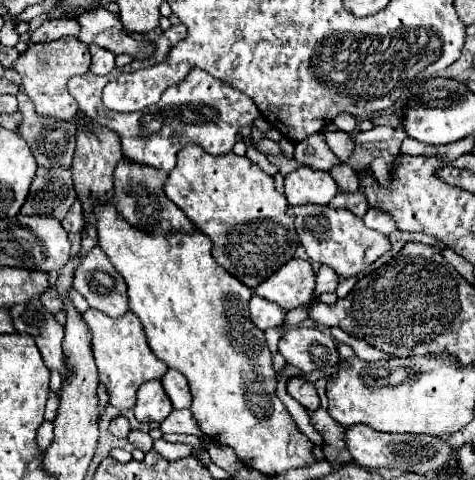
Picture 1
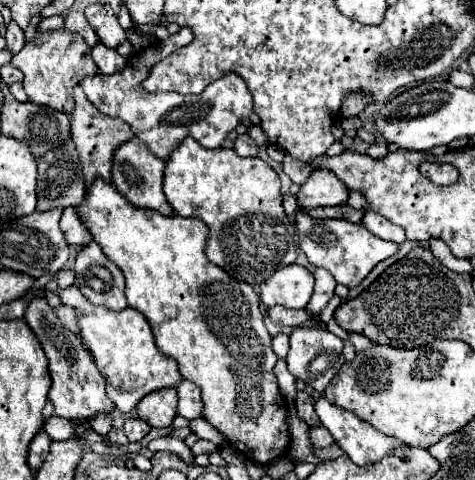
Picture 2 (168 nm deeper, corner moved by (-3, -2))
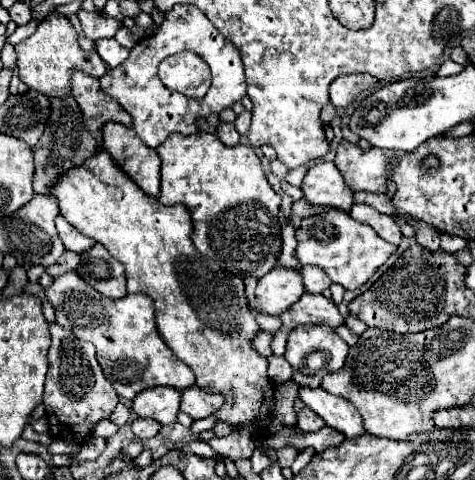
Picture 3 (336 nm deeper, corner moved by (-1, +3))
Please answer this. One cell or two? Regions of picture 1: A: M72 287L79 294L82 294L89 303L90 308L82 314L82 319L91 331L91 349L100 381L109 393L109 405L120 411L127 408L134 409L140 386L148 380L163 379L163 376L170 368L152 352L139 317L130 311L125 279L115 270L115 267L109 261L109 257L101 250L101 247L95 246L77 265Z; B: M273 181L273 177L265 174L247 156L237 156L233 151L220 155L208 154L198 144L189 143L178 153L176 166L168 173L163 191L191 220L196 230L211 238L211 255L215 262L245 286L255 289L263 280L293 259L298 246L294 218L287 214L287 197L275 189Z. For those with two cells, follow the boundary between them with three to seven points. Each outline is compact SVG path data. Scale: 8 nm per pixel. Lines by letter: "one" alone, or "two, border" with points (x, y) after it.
A: two, border (90, 307), (99, 309), (112, 317), (117, 317), (129, 311)
B: one

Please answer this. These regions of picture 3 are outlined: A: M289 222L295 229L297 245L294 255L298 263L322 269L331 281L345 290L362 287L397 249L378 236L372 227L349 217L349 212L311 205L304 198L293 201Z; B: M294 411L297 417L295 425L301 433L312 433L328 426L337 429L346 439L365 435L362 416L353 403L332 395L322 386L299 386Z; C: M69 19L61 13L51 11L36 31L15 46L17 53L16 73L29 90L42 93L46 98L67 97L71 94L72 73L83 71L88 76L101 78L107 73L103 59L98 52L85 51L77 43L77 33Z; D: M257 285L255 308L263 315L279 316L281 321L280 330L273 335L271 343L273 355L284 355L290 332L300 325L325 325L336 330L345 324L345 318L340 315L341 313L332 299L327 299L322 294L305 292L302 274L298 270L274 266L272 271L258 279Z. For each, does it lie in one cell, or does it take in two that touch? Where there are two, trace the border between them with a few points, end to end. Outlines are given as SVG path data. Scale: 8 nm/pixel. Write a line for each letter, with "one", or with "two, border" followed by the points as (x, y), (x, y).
A: two, border (329, 209), (308, 215), (295, 230)
B: two, border (297, 398), (310, 408), (326, 425)
C: one
D: two, border (304, 291), (299, 299), (279, 316)

